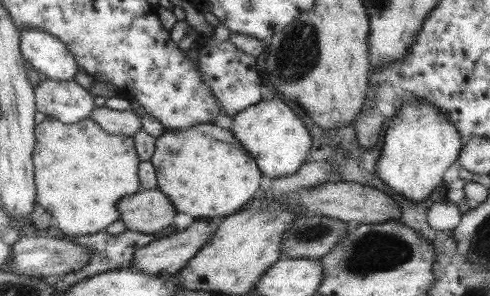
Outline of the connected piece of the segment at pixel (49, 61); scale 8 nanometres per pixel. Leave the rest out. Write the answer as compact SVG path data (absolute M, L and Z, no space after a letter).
M26 29L19 34L19 50L24 60L29 62L45 79L52 81L73 81L73 74L79 70L71 51L50 33L43 30Z

